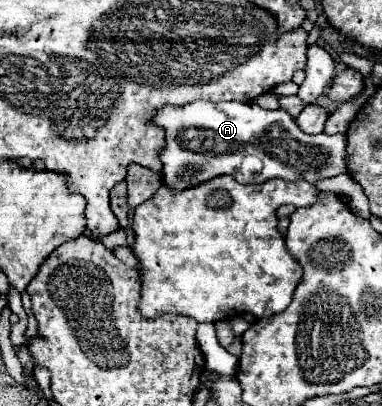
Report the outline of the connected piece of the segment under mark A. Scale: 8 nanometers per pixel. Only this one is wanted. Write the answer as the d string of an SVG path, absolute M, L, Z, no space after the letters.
M194 101L184 107L164 107L154 115L154 123L164 127L166 131L166 147L162 151L162 175L164 183L172 189L188 189L198 183L204 183L218 175L234 175L238 183L264 183L268 179L280 177L284 181L296 181L306 179L308 183L316 183L326 177L336 177L340 173L346 173L348 167L348 151L346 151L346 135L308 135L298 125L296 119L290 117L284 109L268 111L258 107L256 103L238 103L238 101Z

